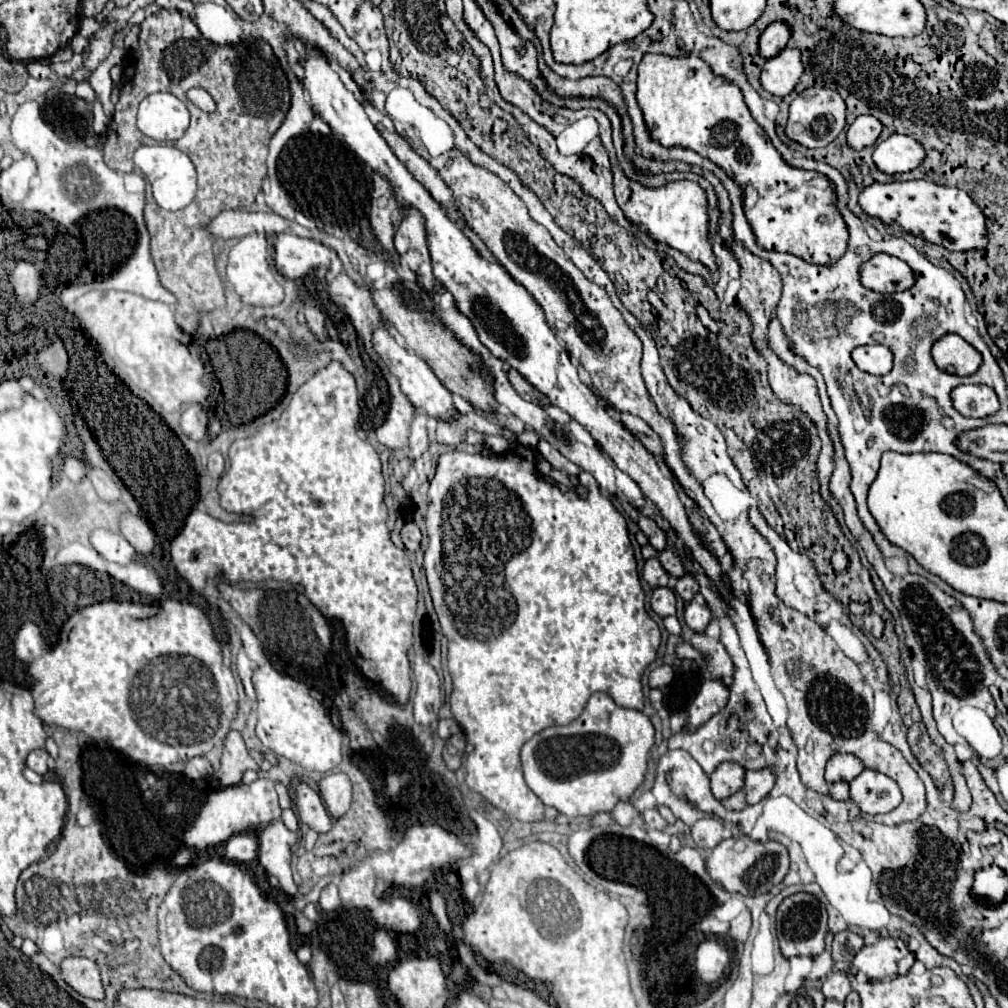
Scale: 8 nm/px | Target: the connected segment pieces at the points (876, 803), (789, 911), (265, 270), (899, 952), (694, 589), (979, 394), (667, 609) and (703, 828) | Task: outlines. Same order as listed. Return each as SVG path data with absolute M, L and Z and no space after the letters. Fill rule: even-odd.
M864 769L858 777L850 781L850 799L854 799L862 813L888 813L896 809L902 801L902 793L890 777Z
M796 893L792 897L786 897L776 913L776 929L780 939L780 949L786 959L806 955L816 957L824 951L824 937L826 937L826 907L822 901L818 901L814 895L808 893Z
M246 235L236 243L230 253L228 253L228 267L226 267L226 277L232 283L234 291L242 299L244 305L252 307L274 307L284 299L284 289L276 281L270 263L268 263L268 243L266 237L262 235Z
M884 937L876 945L864 945L852 959L852 967L870 979L882 979L896 973L898 959L908 955L908 947L902 939Z
M688 573L688 575L684 575L682 579L678 579L674 591L684 599L684 603L690 603L690 601L694 599L694 595L698 593L698 583L696 583L694 577Z
M958 385L952 389L950 399L964 417L988 417L1000 409L998 397L988 385Z
M668 587L666 589L654 589L652 597L650 597L650 607L660 617L676 615L676 597Z
M704 817L694 823L692 839L698 847L710 851L722 841L722 831L724 831L724 827L716 817Z

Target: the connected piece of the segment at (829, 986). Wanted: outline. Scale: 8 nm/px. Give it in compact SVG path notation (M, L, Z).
M834 971L834 973L830 973L830 975L824 979L820 991L824 993L826 999L842 1003L852 989L850 989L850 981L848 981L846 973L844 973L844 971Z

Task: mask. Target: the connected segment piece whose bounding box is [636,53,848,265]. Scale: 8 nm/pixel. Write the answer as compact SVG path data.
M654 53L644 55L644 59L640 61L636 85L636 101L642 109L646 129L656 143L660 143L662 147L692 149L724 169L736 185L752 185L758 189L758 201L750 211L746 211L746 219L752 227L756 243L762 249L792 253L796 257L802 257L804 261L818 265L830 265L842 257L842 253L846 251L848 229L836 209L834 191L830 187L816 189L814 185L810 185L818 173L794 169L784 163L774 145L770 145L770 141L764 137L762 127L750 117L750 111L746 109L742 93L736 85L730 85L722 77L714 77L714 73L710 73L710 67L700 57L666 57Z

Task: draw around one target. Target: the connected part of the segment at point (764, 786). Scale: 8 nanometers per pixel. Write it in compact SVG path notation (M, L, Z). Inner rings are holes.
M760 769L760 771L746 771L744 775L744 795L746 795L746 805L754 805L762 801L770 789L774 787L774 771L772 769Z

